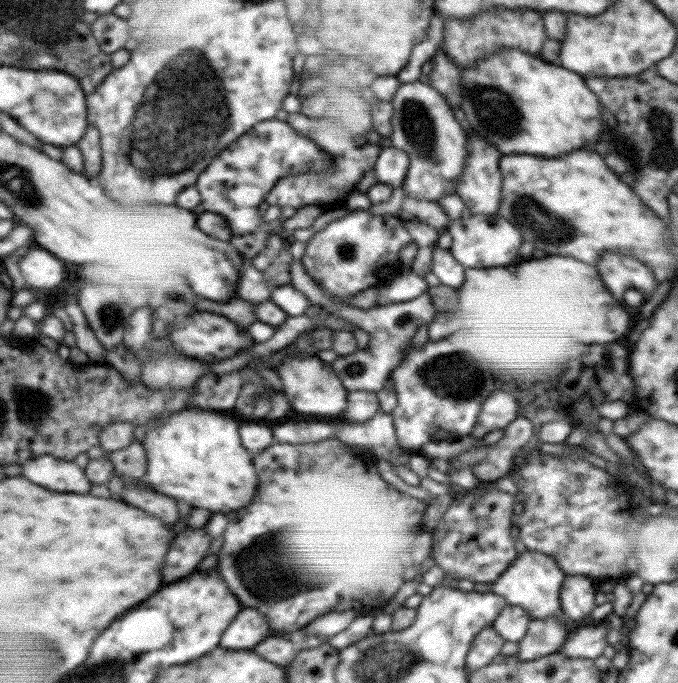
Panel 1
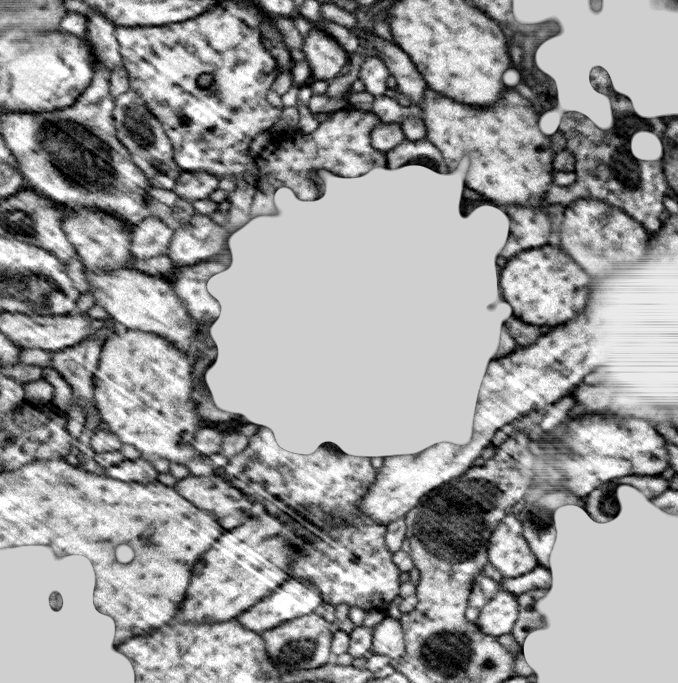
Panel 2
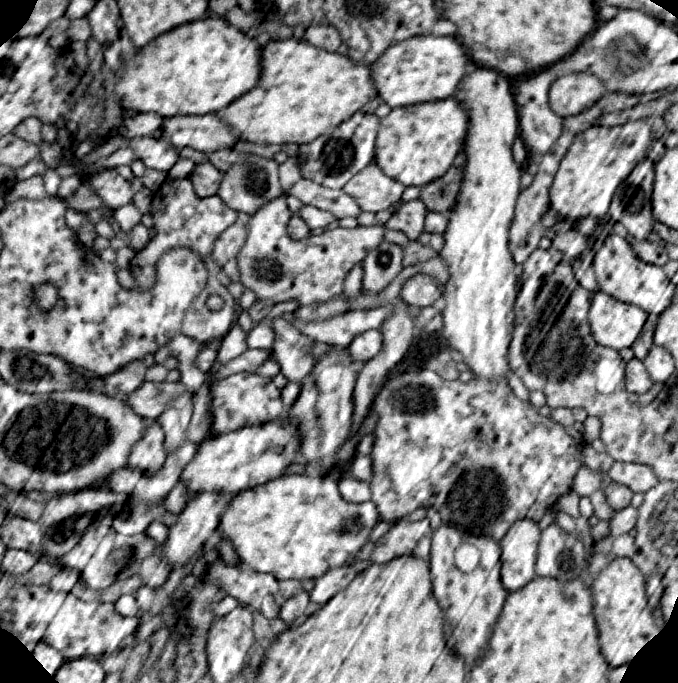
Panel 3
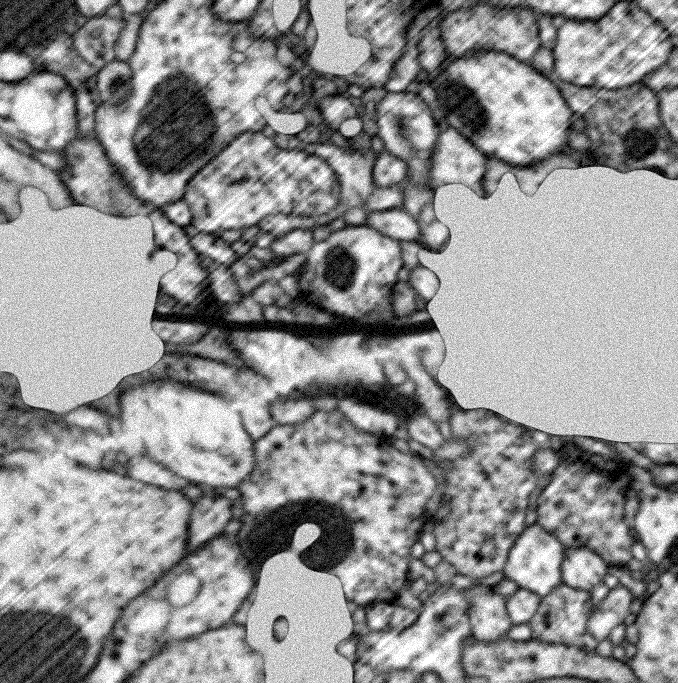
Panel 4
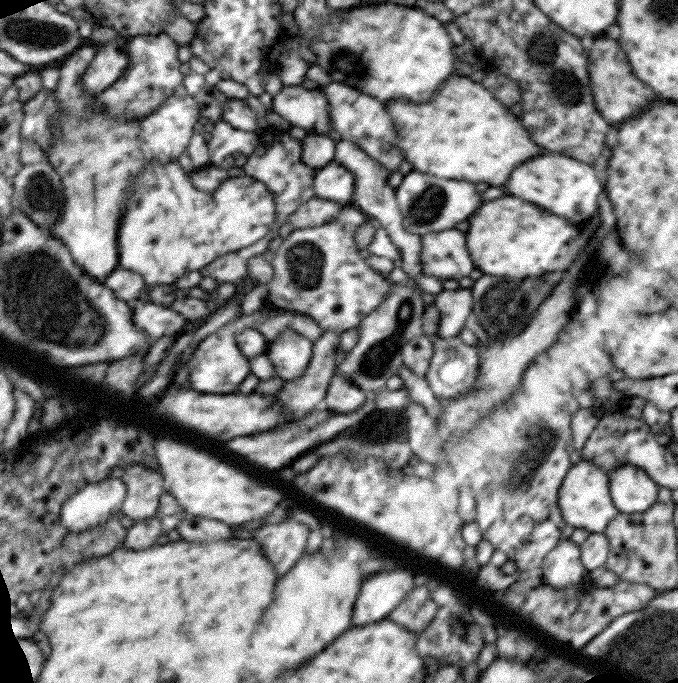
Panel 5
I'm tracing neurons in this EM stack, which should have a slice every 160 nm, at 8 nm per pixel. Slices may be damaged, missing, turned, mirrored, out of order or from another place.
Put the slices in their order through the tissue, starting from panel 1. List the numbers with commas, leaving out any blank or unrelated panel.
1, 4, 5, 3, 2

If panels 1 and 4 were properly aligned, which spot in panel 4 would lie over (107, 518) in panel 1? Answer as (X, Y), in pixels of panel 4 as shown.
(115, 502)

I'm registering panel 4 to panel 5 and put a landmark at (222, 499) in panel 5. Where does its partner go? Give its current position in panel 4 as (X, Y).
(174, 444)

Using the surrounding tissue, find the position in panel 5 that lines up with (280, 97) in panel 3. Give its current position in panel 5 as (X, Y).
(420, 117)

